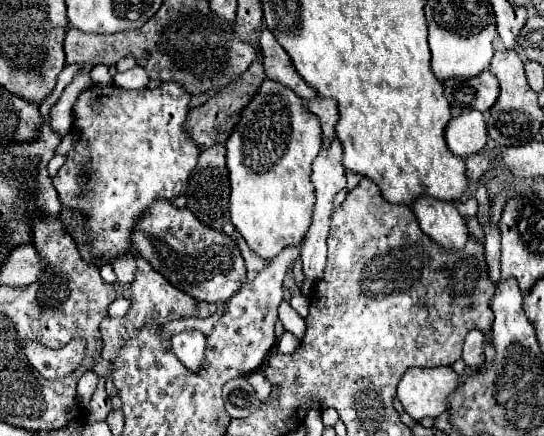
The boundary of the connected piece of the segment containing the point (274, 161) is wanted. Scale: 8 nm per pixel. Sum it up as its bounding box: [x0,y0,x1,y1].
[226,79,320,261]

